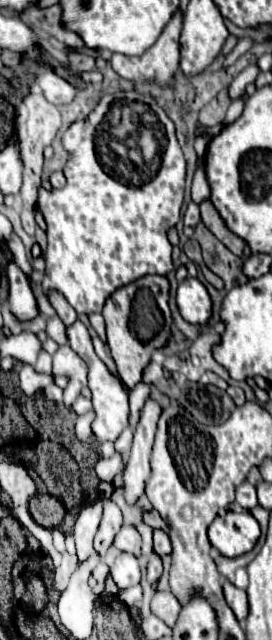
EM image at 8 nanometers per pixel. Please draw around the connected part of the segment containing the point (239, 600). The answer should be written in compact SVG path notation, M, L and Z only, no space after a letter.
M223 578L223 592L225 592L225 600L227 600L229 608L235 612L237 620L239 620L239 622L243 622L243 620L247 618L247 610L249 610L245 590L235 588L229 580L225 580L225 578Z

